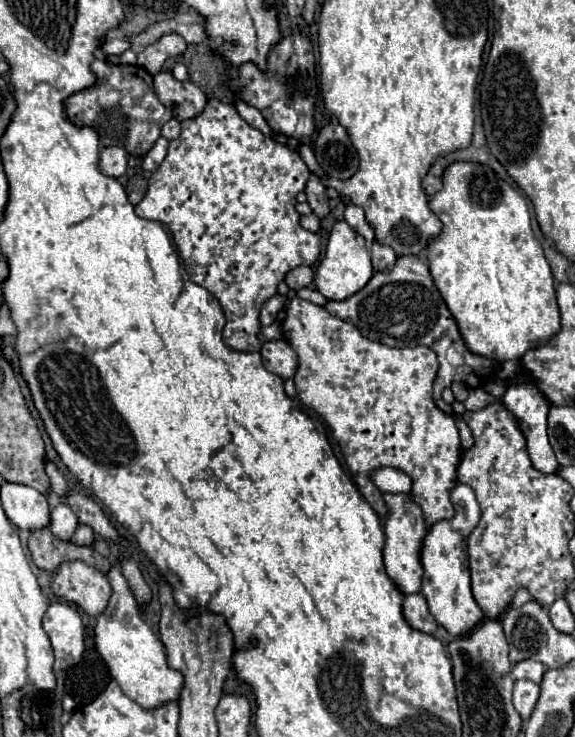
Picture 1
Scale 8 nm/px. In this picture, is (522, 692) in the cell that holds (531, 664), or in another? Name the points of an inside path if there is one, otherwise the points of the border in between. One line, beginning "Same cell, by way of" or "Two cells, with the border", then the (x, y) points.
Two cells, with the border (514, 680), (530, 679), (532, 682), (540, 684)

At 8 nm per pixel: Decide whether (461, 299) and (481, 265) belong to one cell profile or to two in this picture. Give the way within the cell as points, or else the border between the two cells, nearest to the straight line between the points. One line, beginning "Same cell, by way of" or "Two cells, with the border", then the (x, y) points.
Same cell, by way of (468, 281)

